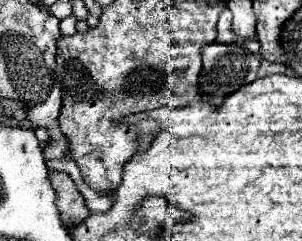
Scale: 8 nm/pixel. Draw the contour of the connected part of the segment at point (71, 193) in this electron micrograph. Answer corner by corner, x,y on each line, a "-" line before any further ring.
51,173
49,179
57,191
57,207
59,207
63,223
65,225
79,223
81,219
85,219
89,209
85,207
83,195
79,193
79,189
71,181
71,177
67,173

